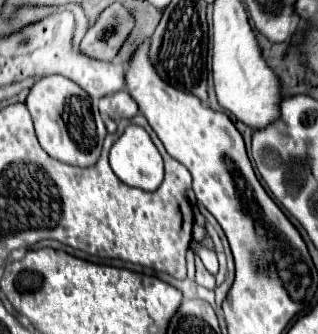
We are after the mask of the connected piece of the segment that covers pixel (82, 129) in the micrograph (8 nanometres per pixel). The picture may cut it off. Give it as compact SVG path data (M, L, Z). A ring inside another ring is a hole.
M44 76L32 86L26 106L32 114L38 142L52 158L78 168L96 164L106 138L106 126L96 112L92 98L76 82L64 76Z

